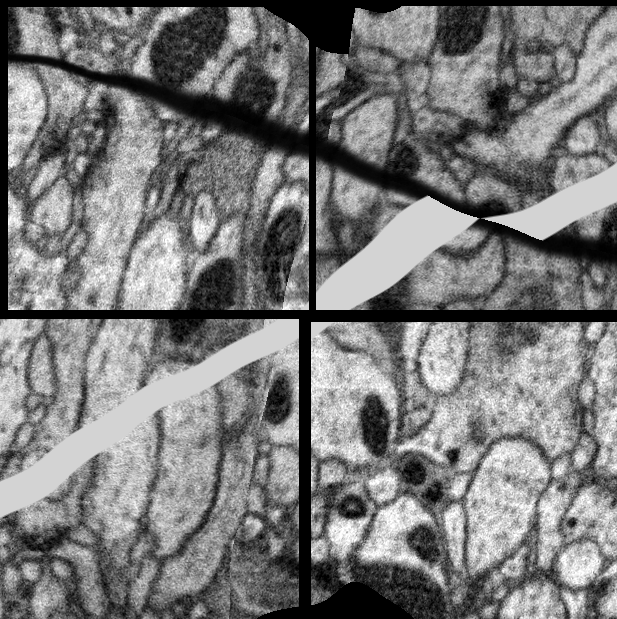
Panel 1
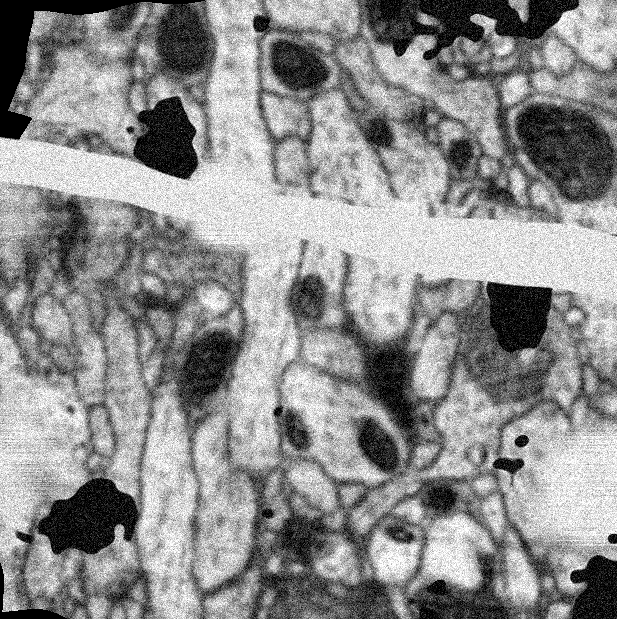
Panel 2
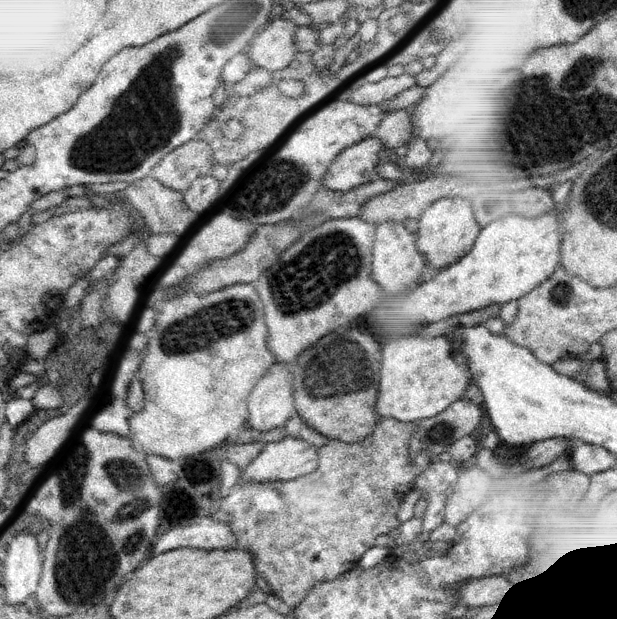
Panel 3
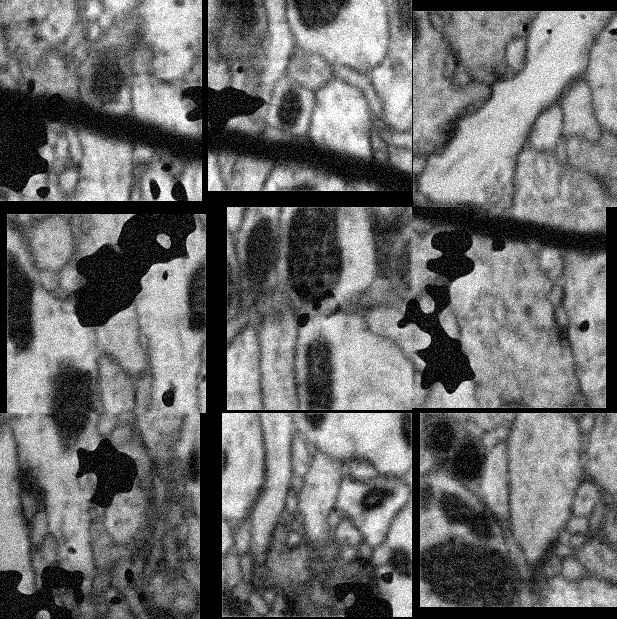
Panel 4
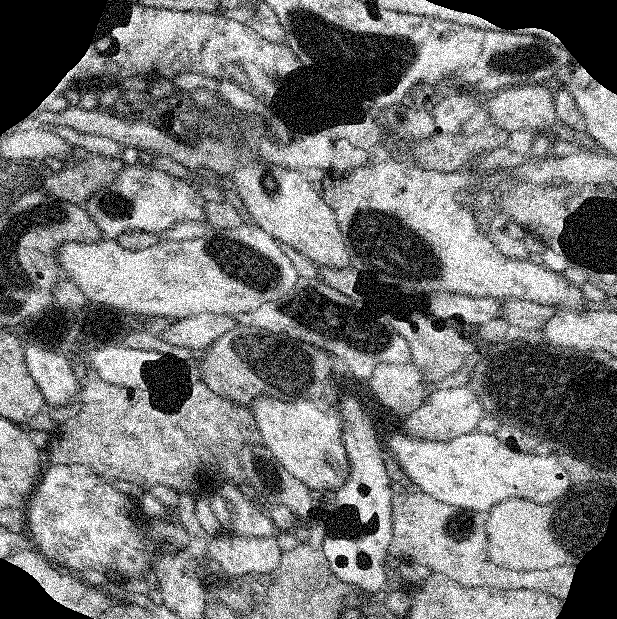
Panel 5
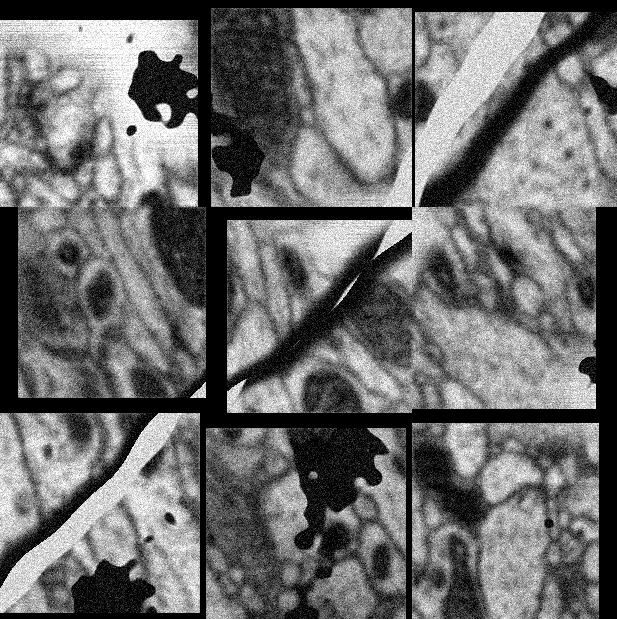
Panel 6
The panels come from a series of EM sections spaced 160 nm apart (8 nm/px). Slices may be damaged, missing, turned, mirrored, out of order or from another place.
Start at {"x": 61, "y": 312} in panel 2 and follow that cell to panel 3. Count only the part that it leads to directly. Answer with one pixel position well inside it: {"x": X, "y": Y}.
{"x": 274, "y": 48}

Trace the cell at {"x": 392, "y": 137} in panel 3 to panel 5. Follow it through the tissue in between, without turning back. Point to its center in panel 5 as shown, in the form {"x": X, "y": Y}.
{"x": 529, "y": 317}

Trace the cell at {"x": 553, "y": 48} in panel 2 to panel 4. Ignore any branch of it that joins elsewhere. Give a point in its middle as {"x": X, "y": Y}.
{"x": 578, "y": 108}

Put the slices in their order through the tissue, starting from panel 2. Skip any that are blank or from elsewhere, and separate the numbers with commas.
2, 1, 4, 3, 5, 6

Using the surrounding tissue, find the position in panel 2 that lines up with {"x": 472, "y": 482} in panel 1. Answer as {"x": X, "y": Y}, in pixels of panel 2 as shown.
{"x": 508, "y": 490}

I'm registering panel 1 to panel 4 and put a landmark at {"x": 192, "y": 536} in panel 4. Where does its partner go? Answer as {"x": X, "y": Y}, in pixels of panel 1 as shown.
{"x": 146, "y": 533}

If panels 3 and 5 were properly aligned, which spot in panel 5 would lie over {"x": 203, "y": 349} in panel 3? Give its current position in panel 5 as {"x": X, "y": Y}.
{"x": 228, "y": 267}

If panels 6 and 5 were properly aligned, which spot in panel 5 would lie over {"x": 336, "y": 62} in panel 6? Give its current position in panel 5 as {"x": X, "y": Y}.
{"x": 514, "y": 477}

